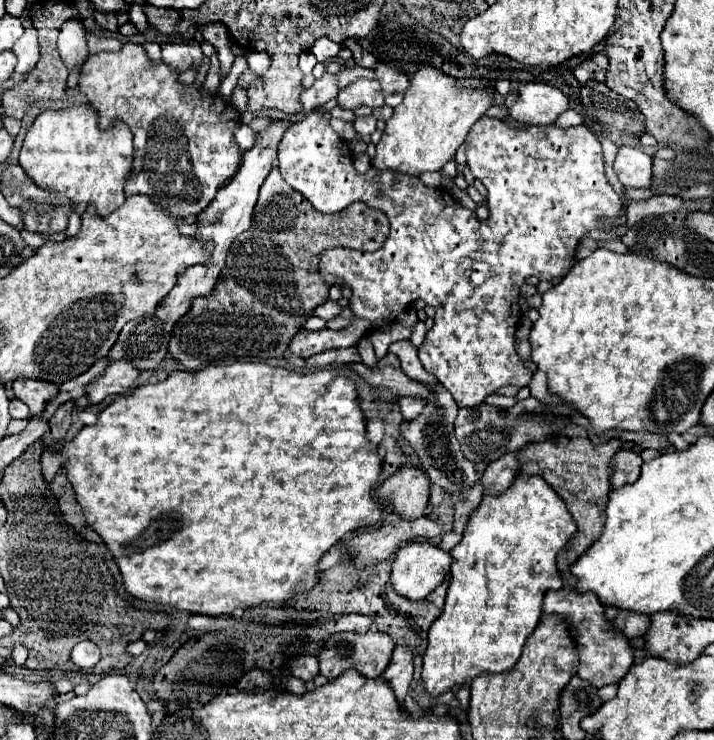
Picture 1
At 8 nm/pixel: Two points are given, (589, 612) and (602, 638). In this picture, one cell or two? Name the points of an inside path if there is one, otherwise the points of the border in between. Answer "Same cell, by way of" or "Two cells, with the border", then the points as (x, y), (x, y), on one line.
Same cell, by way of (592, 626)

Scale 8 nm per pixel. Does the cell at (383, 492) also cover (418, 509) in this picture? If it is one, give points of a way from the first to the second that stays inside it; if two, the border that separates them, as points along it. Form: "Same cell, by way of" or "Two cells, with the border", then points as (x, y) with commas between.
Same cell, by way of (401, 499)

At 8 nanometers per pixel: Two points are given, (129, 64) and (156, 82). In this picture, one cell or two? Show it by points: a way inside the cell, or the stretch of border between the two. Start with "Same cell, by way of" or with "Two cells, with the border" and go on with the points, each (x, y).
Same cell, by way of (144, 89)

